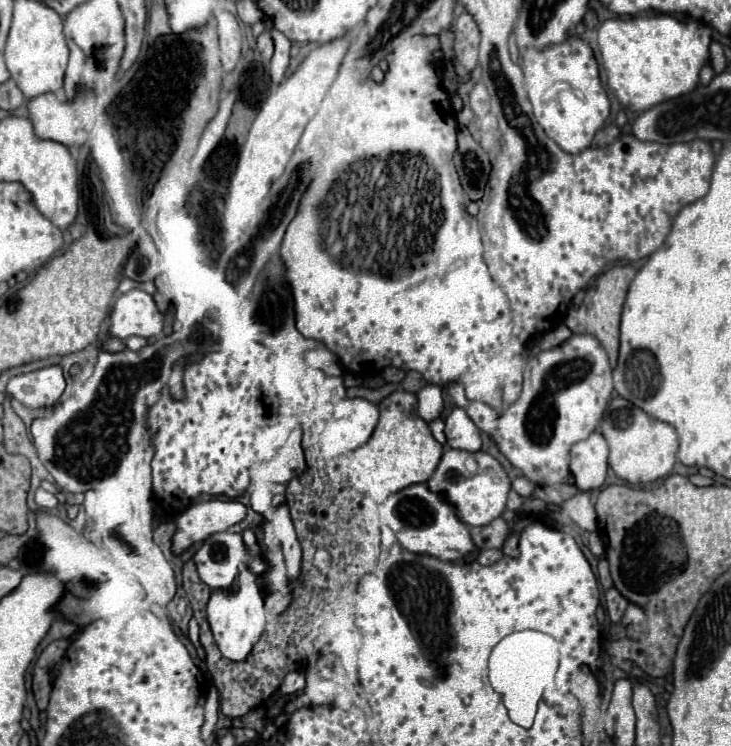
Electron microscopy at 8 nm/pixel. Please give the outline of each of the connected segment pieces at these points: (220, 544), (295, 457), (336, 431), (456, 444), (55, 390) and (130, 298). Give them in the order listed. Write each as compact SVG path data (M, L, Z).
M223 531L223 533L215 533L211 535L209 539L203 541L201 549L193 555L193 561L197 565L197 571L199 571L199 577L205 585L209 585L213 591L217 589L223 589L223 591L233 591L235 589L235 581L239 577L239 567L243 565L245 569L249 569L253 575L261 577L265 575L265 571L269 569L269 563L267 559L261 555L261 551L251 551L245 543L243 543L243 537L241 533L229 533L229 531Z
M297 427L287 443L277 451L275 459L269 463L263 463L257 469L257 477L269 481L269 483L283 483L287 485L291 479L301 477L307 471L307 461L305 461L305 453L301 447L301 437L303 437L303 429Z
M343 399L337 403L333 419L321 433L323 457L355 451L373 435L379 421L377 405L367 399Z
M455 407L451 415L447 415L445 435L447 435L447 445L451 449L463 449L471 453L481 449L481 433L461 407Z
M51 365L13 377L7 383L7 393L31 409L41 409L57 405L65 385L67 381L63 369L59 365Z
M131 289L115 299L107 317L107 331L123 341L133 335L155 337L163 331L163 315L149 293Z

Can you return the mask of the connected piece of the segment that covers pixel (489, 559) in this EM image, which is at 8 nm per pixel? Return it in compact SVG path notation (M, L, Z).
M487 549L487 551L479 551L477 561L479 561L481 565L491 565L491 563L495 563L495 561L501 559L501 557L503 557L503 551L501 551L501 549Z

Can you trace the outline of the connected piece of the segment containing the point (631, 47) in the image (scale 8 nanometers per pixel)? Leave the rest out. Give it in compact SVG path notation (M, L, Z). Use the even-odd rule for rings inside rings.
M670 14L607 19L599 29L599 51L607 83L629 111L645 111L667 99L691 93L699 85L699 71L709 61L711 29L698 20L686 23Z

